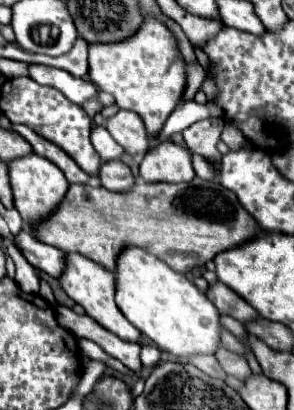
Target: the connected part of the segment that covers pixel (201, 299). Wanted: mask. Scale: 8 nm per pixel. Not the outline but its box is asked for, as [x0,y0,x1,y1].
[116,247,222,361]

